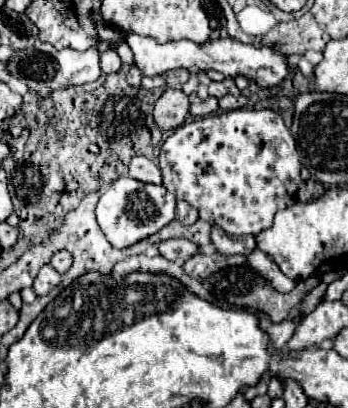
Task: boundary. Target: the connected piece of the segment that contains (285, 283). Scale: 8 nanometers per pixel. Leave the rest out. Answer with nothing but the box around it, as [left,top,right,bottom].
[246,249,296,293]

